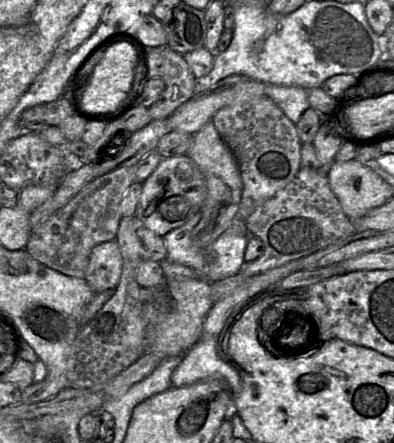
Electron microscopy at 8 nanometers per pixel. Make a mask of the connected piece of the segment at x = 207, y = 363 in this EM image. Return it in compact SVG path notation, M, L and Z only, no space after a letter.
M201 338L185 353L183 360L171 375L171 385L179 388L207 379L223 380L233 396L225 414L225 419L228 420L237 412L234 402L241 389L241 379L238 372L219 357L217 338Z

